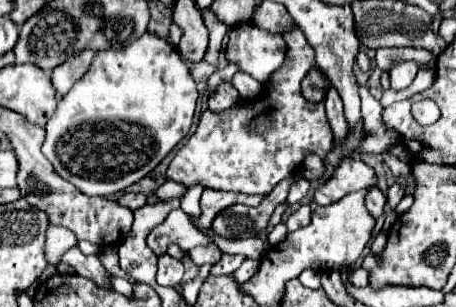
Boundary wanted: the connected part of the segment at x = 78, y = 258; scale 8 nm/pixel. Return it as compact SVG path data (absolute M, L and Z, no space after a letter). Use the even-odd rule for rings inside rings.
M73 246L69 252L65 252L63 258L61 258L61 262L71 264L71 266L77 270L77 274L81 274L81 276L85 276L85 278L91 278L91 280L97 282L99 286L111 288L111 286L109 286L109 280L107 280L107 274L105 274L107 270L105 270L103 264L99 262L99 258L97 258L97 256L85 256L85 254L79 250L79 246Z

